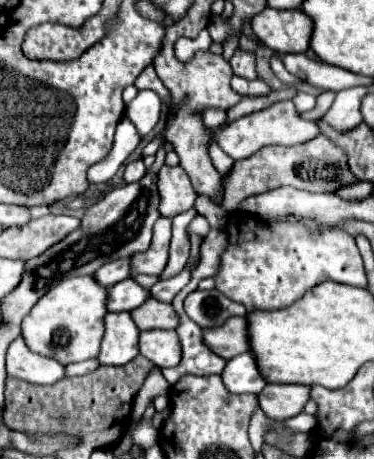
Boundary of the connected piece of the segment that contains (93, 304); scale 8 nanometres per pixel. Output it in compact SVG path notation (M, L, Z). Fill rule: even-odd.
M74 276L62 280L48 294L44 294L30 314L22 320L22 336L32 352L50 356L60 364L92 360L100 352L104 336L104 316L108 288L98 284L94 276Z

